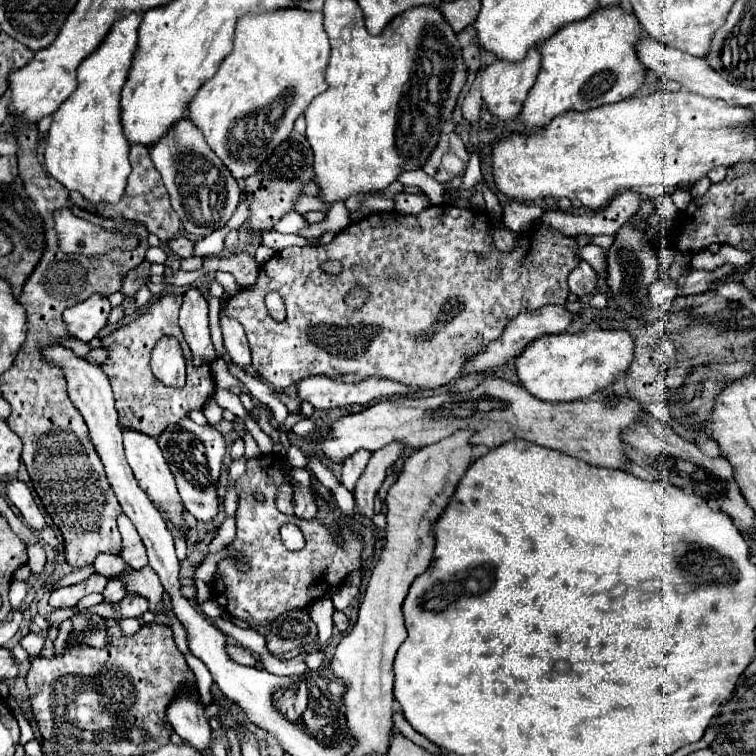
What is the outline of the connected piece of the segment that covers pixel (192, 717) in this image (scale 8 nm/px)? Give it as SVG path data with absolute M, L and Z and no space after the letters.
M184 686L174 696L166 710L166 720L172 724L174 732L196 750L202 752L210 746L210 724L204 714L204 704L200 702L198 690L194 686Z

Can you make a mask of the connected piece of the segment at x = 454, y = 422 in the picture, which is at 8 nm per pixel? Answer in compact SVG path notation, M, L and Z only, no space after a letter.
M486 378L472 392L442 392L420 398L396 396L376 402L362 412L344 416L332 424L332 432L320 444L320 452L334 462L344 462L360 448L376 452L392 440L398 440L408 448L420 448L440 442L456 430L472 428L476 430L470 438L472 444L496 448L508 440L524 438L544 448L584 460L590 466L628 470L630 462L626 462L626 442L622 442L622 430L626 430L630 422L638 422L638 406L642 404L630 396L618 396L618 406L606 406L606 398L548 404L534 398L518 384L502 378Z

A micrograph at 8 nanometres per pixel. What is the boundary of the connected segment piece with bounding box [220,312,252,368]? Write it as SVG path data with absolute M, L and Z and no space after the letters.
M220 312L220 328L224 334L224 346L228 348L228 354L234 364L248 368L250 366L250 346L246 340L246 334L242 330L242 324L228 314Z

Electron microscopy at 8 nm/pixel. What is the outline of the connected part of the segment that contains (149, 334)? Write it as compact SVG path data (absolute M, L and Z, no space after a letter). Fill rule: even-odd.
M176 294L162 296L148 310L144 310L136 320L110 332L110 340L102 340L102 346L110 352L110 358L102 364L102 370L110 378L115 406L119 415L119 426L128 426L128 428L140 430L150 436L160 436L168 424L182 420L192 410L204 408L210 394L214 394L216 382L214 382L210 364L206 362L202 368L194 368L190 346L186 346L184 334L180 332L178 310L180 310L181 304L182 296ZM164 336L174 336L184 350L188 376L186 376L186 384L182 388L170 388L170 386L158 382L151 371L150 354L154 350L154 344Z

